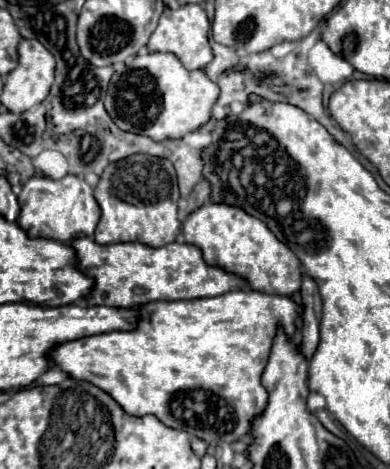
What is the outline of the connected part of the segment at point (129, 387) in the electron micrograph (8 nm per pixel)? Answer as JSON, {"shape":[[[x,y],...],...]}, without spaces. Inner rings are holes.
{"shape":[[[233,289],[225,295],[217,295],[217,297],[209,297],[209,299],[191,299],[191,301],[151,301],[145,305],[137,305],[137,327],[131,331],[109,331],[109,333],[99,333],[99,335],[91,335],[91,337],[81,337],[75,341],[67,341],[67,343],[59,343],[57,347],[53,347],[49,351],[49,359],[55,367],[63,369],[69,377],[73,379],[81,379],[81,381],[89,381],[95,387],[103,389],[105,393],[109,393],[129,415],[133,417],[143,417],[143,415],[155,415],[161,423],[165,423],[167,427],[173,429],[181,429],[187,431],[193,437],[199,437],[207,443],[233,443],[239,437],[249,433],[249,423],[253,419],[253,415],[259,415],[265,405],[267,405],[267,391],[261,385],[261,373],[265,369],[265,361],[269,357],[271,351],[271,343],[273,337],[277,333],[277,327],[283,325],[287,335],[295,333],[295,317],[303,311],[299,305],[295,305],[293,299],[289,297],[281,297],[281,295],[267,295],[261,291],[253,291],[253,289]]]}

